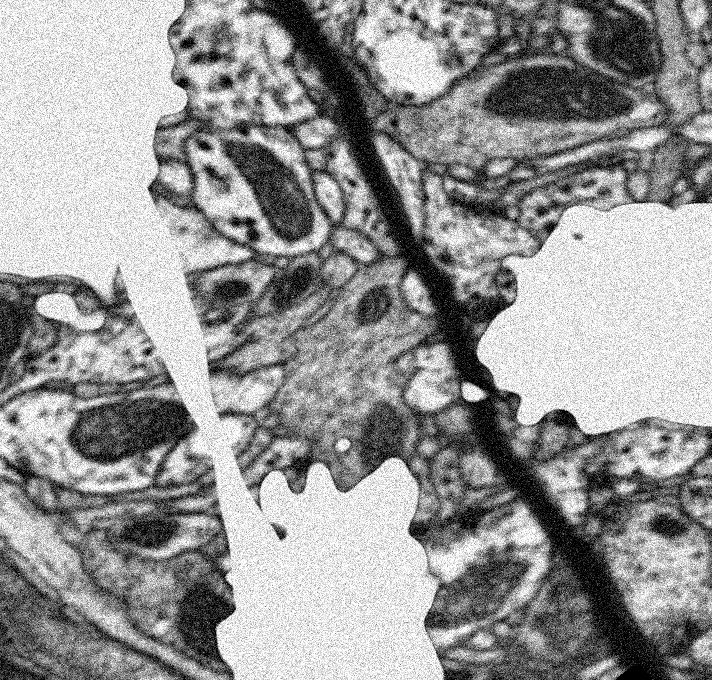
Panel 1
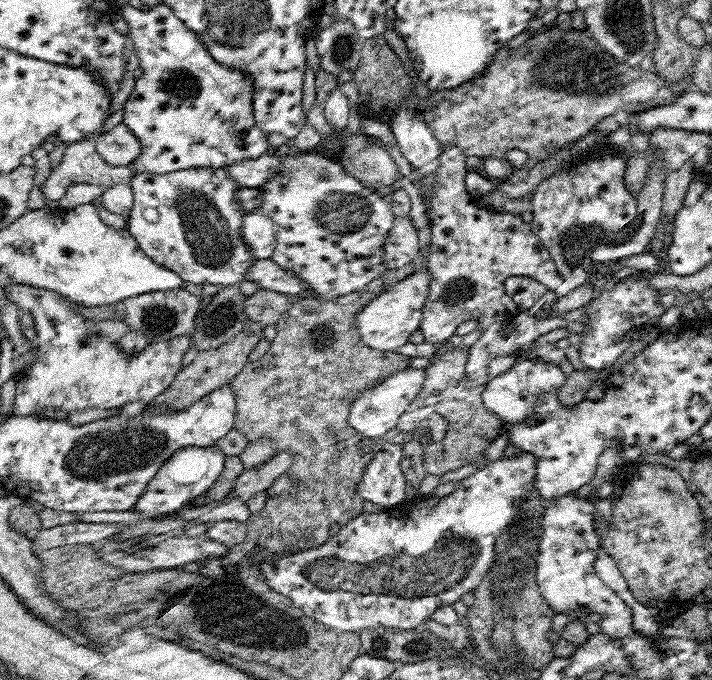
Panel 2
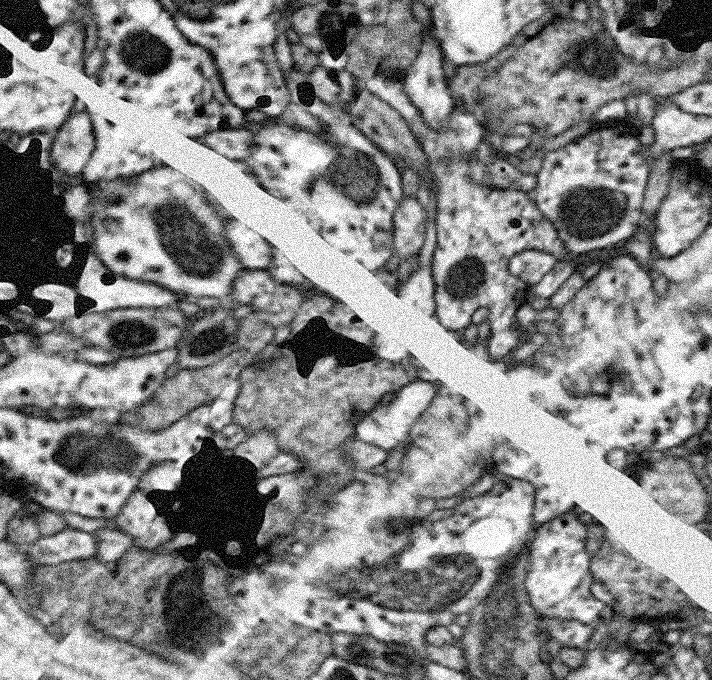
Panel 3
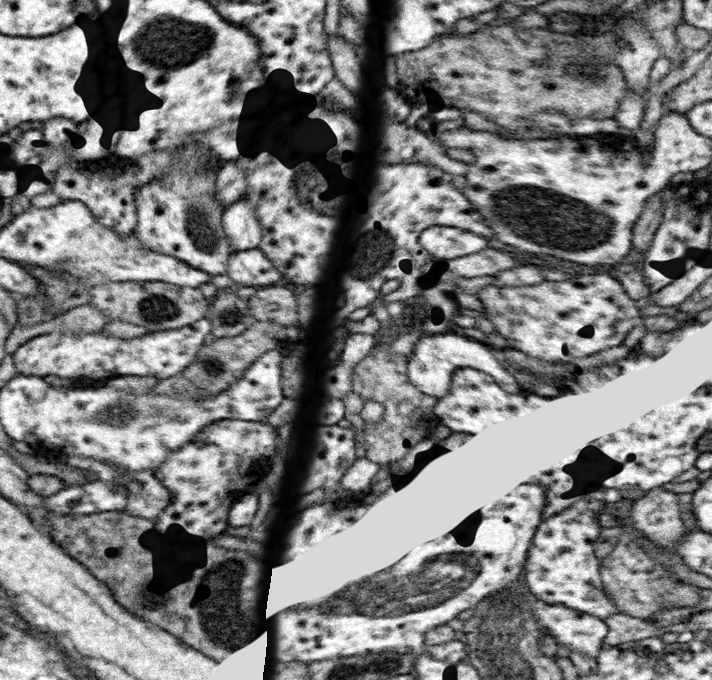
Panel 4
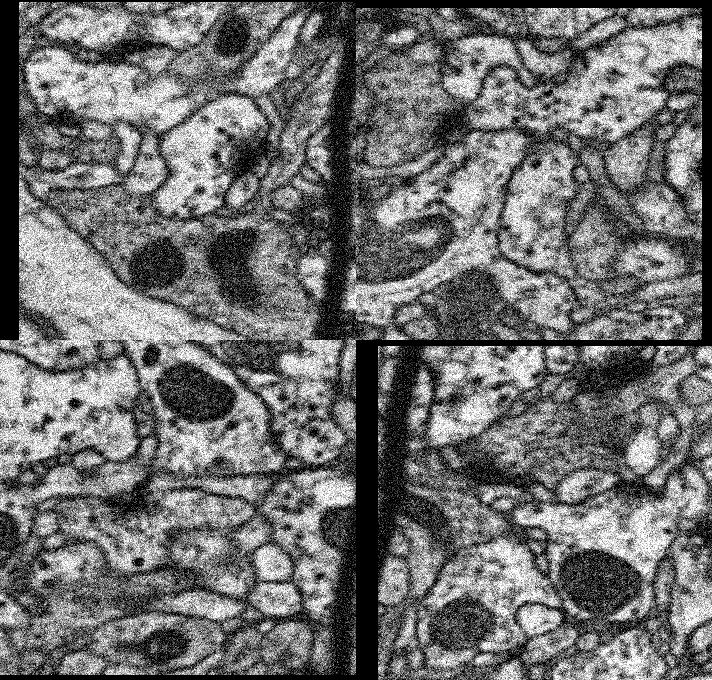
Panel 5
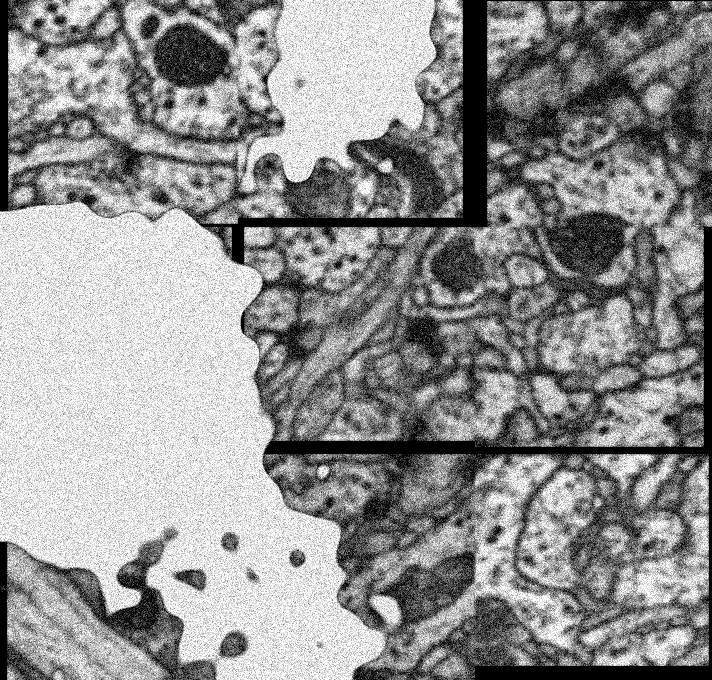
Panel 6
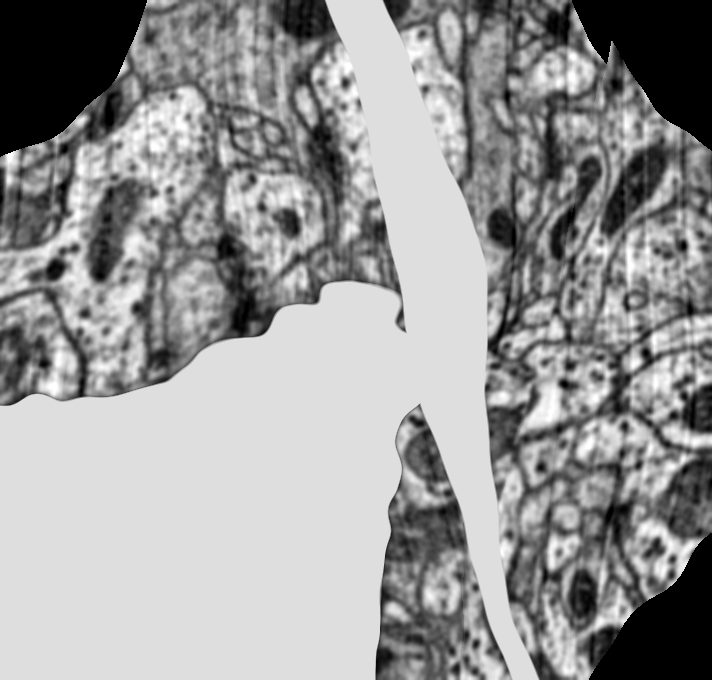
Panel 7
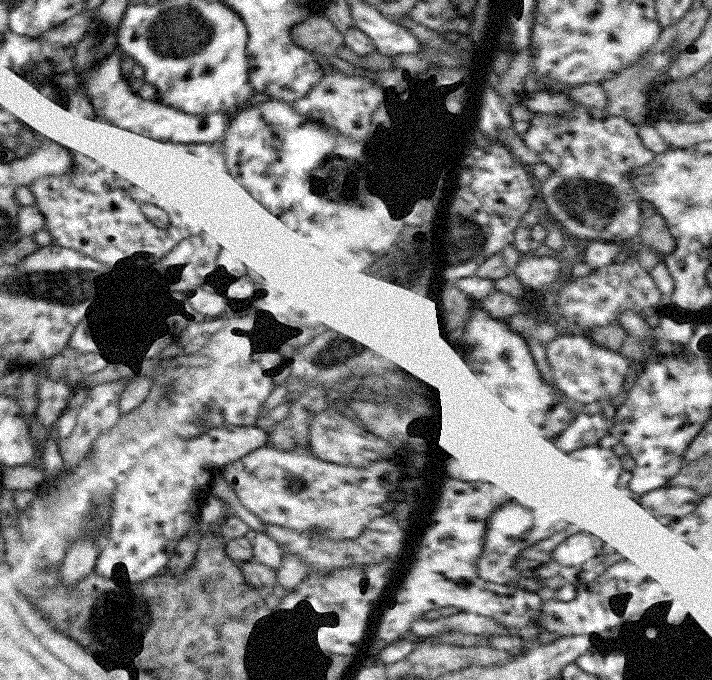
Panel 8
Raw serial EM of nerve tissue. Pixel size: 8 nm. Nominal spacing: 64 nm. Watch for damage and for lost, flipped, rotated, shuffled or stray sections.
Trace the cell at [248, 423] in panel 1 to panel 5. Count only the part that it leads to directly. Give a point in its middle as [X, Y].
[222, 139]

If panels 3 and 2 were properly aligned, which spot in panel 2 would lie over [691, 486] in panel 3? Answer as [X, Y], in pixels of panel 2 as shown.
[677, 495]

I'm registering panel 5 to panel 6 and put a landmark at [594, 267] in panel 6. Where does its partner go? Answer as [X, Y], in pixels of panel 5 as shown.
[610, 605]

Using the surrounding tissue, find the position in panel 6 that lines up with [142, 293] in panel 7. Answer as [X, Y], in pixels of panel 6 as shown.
[456, 523]

